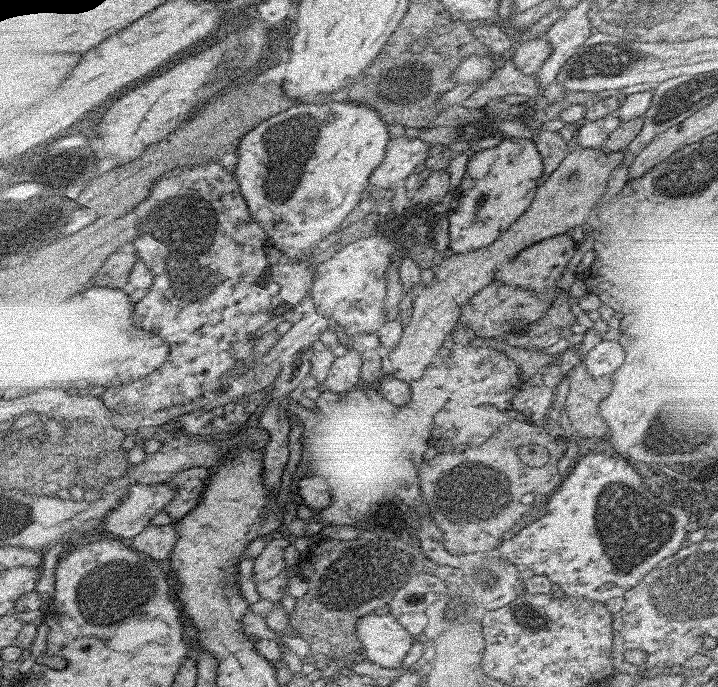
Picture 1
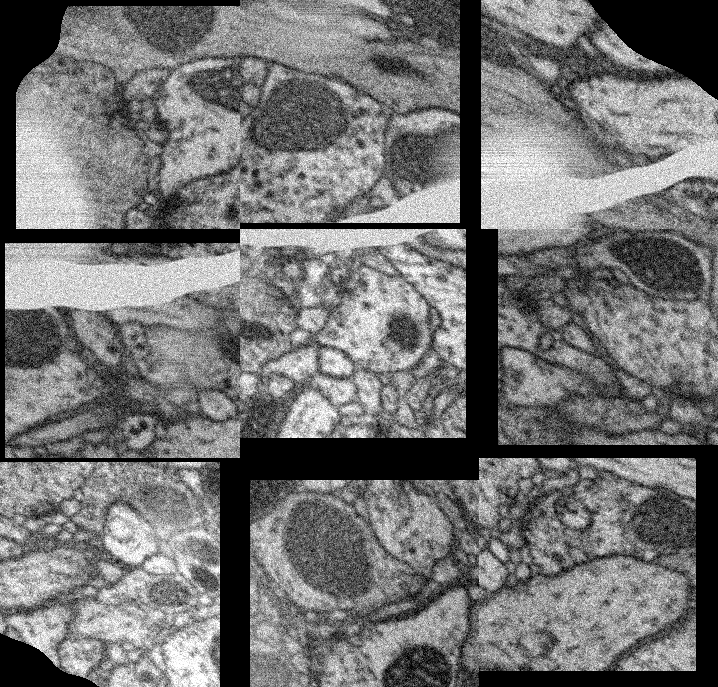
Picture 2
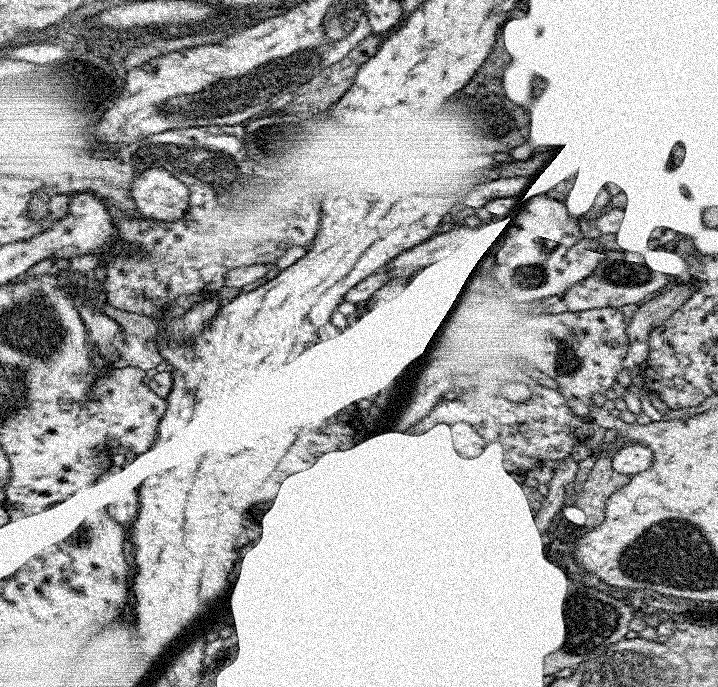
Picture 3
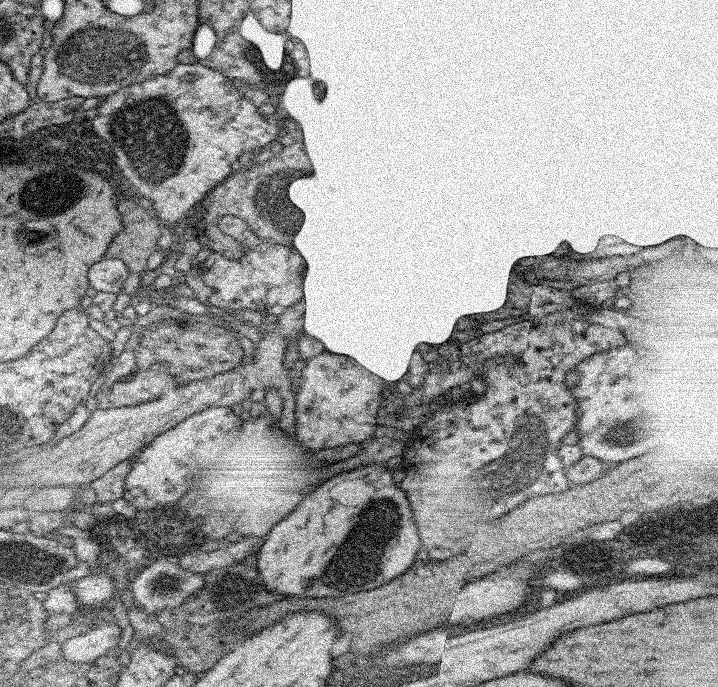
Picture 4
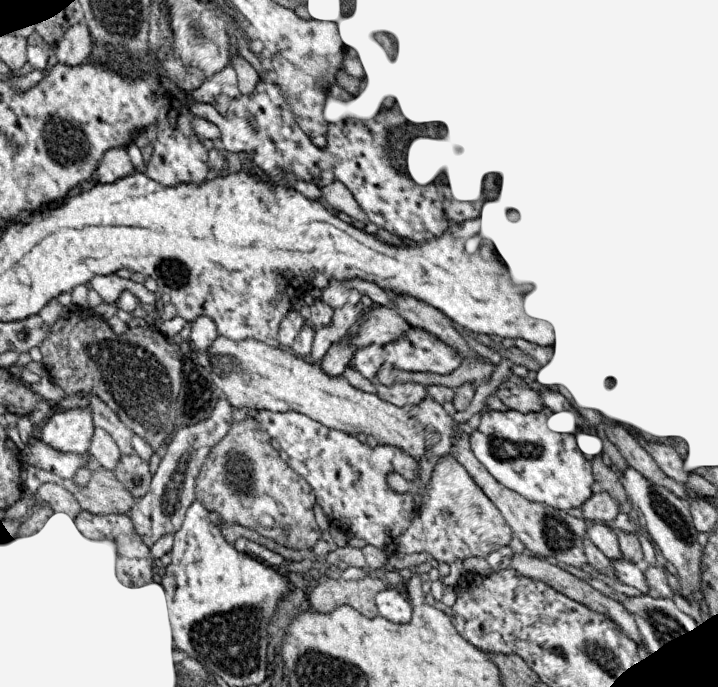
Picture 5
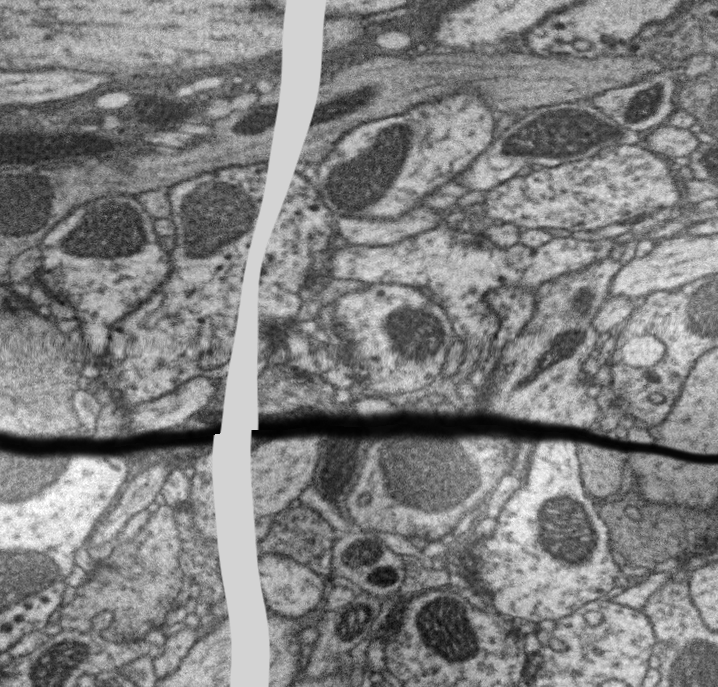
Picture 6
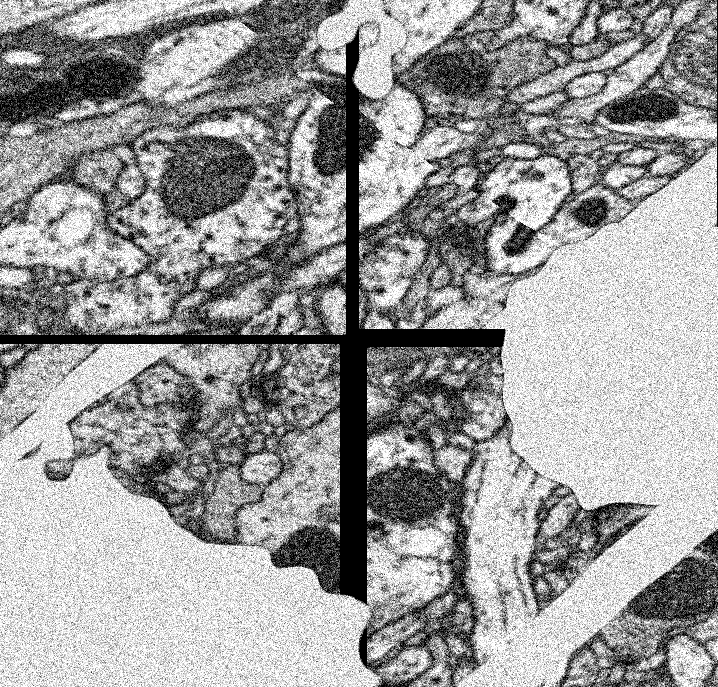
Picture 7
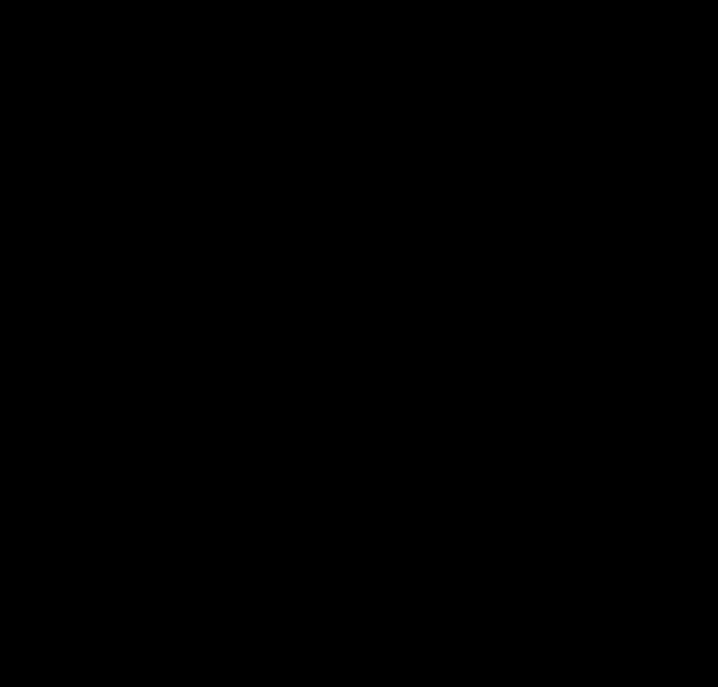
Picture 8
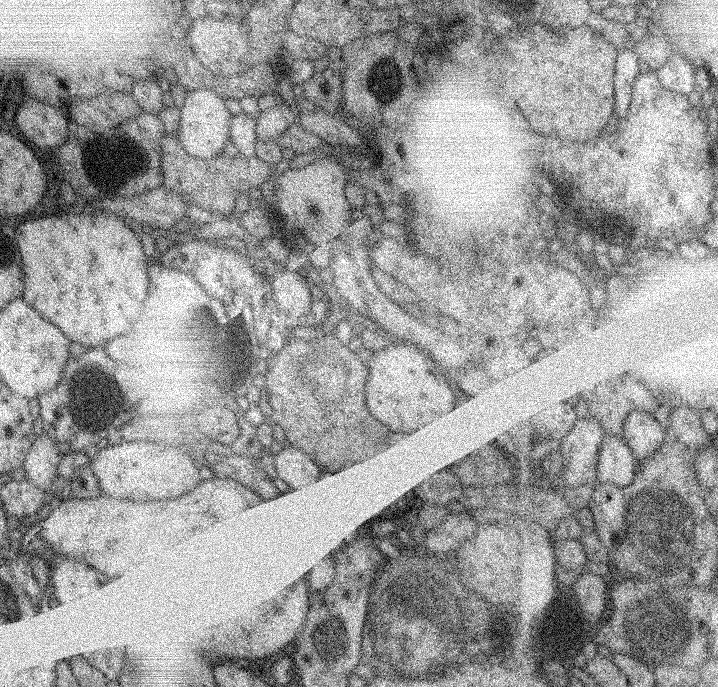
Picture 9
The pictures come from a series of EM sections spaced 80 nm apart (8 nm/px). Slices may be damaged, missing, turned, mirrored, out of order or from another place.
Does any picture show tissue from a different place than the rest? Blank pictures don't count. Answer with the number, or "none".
9

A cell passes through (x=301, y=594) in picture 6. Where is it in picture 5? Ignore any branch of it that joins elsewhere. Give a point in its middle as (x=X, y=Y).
(x=70, y=430)

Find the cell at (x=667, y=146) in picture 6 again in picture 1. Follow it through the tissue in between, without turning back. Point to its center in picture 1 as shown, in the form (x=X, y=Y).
(x=529, y=58)

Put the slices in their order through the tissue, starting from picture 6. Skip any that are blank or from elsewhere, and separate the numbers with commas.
6, 2, 4, 1, 7, 5, 3

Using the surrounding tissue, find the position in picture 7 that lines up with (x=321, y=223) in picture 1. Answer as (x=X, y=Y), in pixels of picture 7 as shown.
(x=368, y=207)

